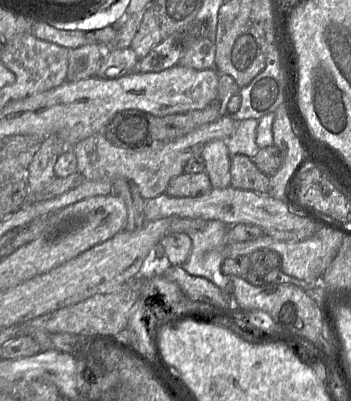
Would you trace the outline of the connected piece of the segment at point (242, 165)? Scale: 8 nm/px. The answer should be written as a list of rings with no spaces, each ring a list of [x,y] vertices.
[[[235,155],[230,159],[231,186],[237,189],[268,193],[270,177],[263,174],[253,160],[245,155]]]

